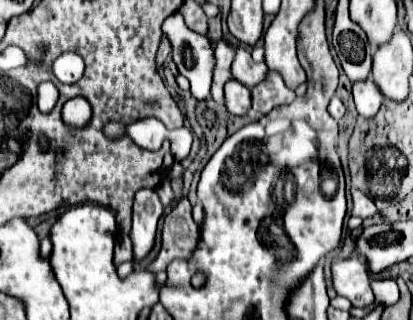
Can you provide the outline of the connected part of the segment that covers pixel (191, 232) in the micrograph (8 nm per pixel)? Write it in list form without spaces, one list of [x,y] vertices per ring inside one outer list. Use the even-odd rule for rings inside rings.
[[[181,198],[173,210],[167,214],[165,226],[163,226],[163,246],[159,256],[153,260],[149,270],[153,274],[167,268],[171,260],[187,260],[191,252],[199,244],[199,226],[191,218],[191,202],[187,198]]]

